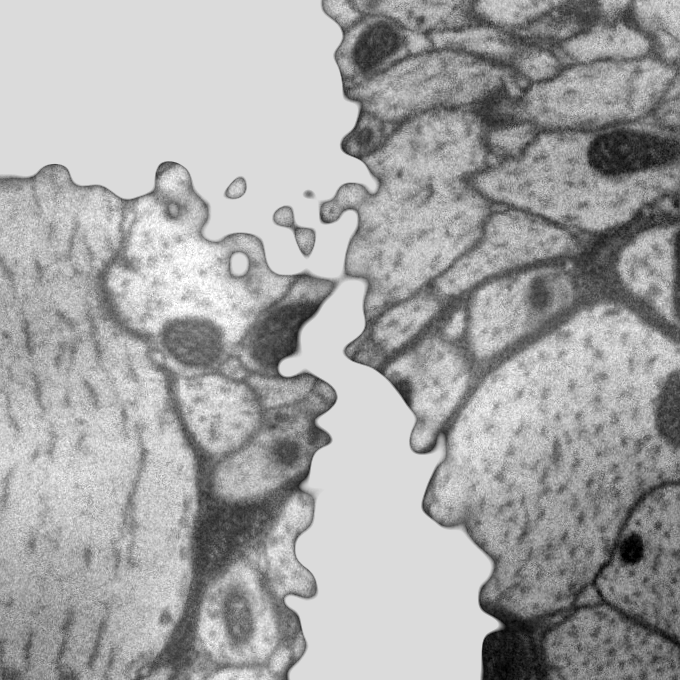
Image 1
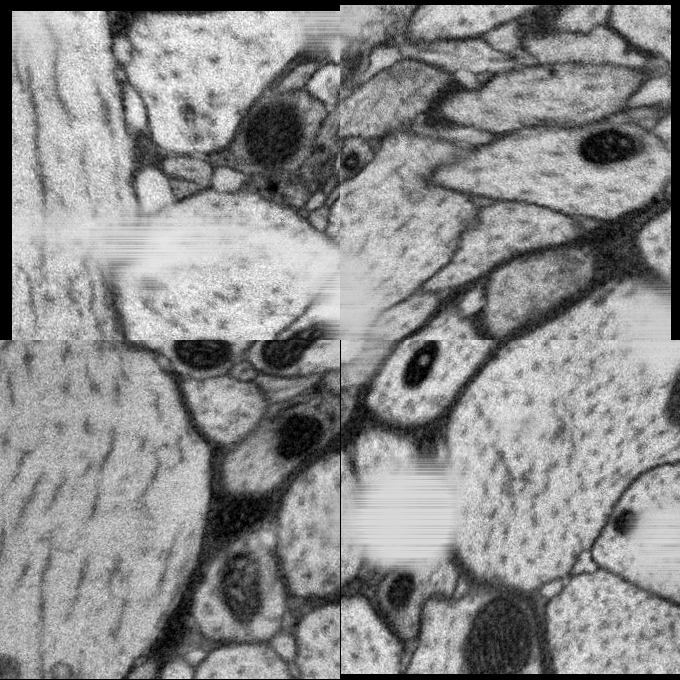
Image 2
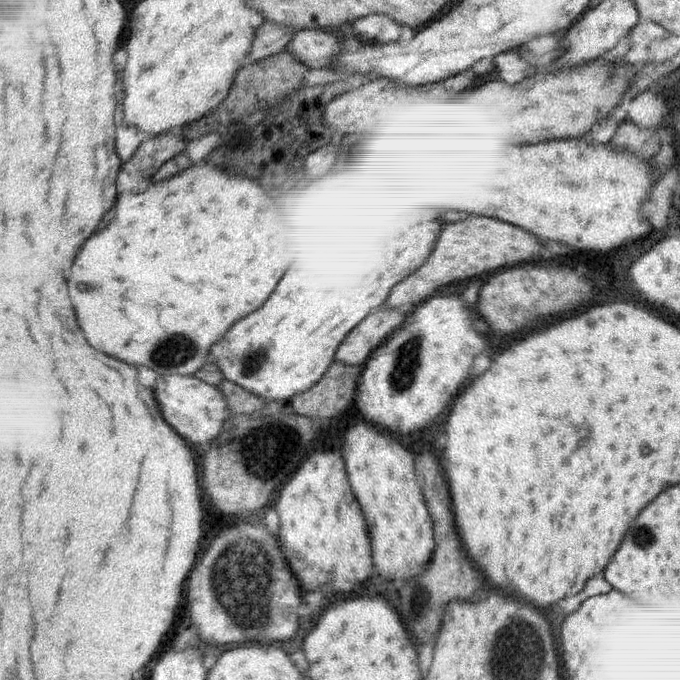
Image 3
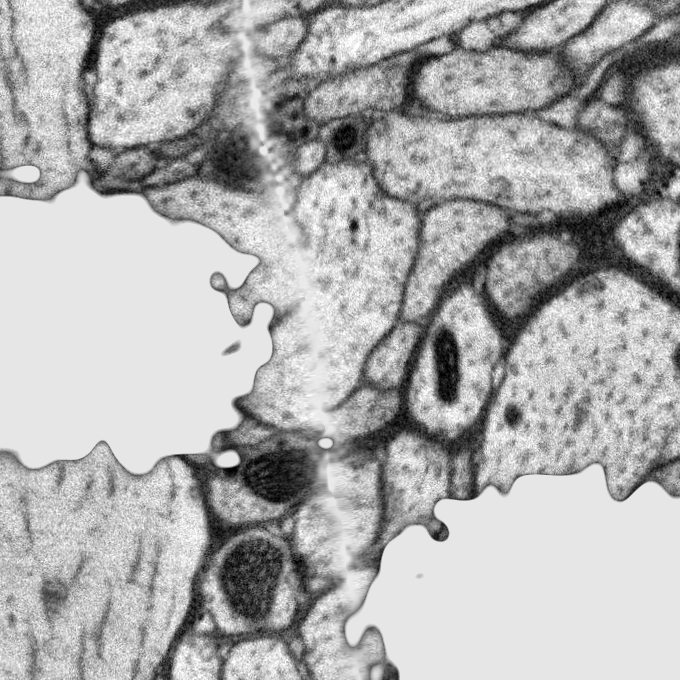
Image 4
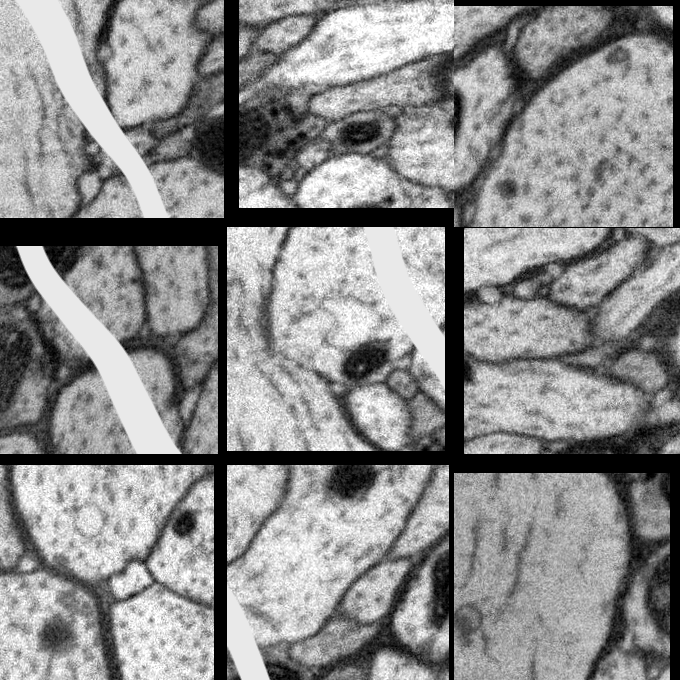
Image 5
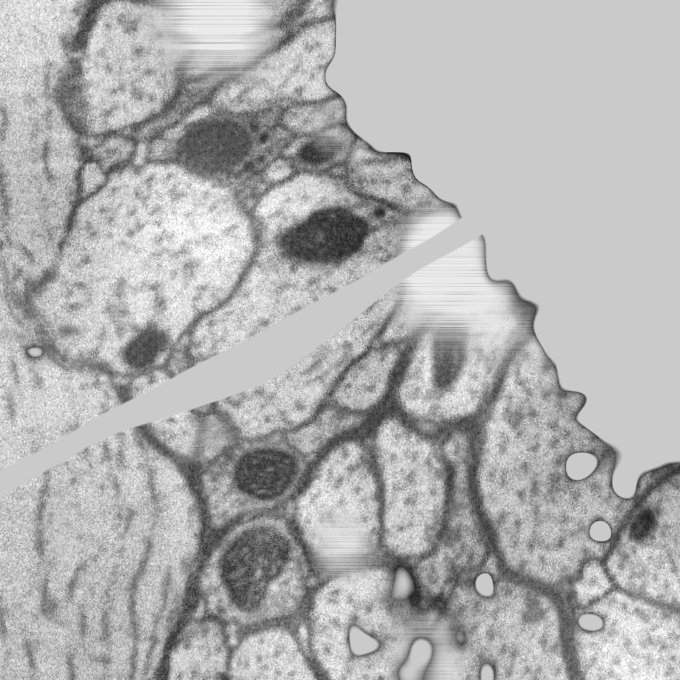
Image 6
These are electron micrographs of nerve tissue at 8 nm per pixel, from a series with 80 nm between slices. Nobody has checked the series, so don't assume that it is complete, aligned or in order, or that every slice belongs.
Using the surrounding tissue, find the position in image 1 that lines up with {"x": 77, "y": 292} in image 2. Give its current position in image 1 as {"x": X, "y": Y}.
{"x": 53, "y": 282}

